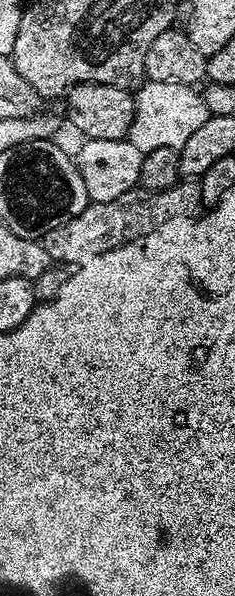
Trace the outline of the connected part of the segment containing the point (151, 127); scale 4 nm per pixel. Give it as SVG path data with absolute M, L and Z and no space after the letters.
M147 81L136 94L136 116L132 120L128 140L136 144L143 154L156 148L179 151L184 140L188 140L188 136L192 136L192 132L196 132L196 128L200 128L200 124L204 124L211 116L206 101L195 89L180 84Z

